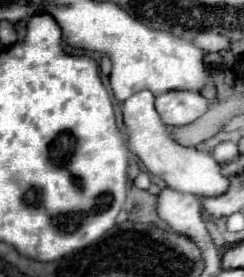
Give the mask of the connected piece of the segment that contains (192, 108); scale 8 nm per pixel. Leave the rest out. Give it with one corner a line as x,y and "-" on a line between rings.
170,90
156,98
156,110
164,124
184,126
200,118
208,110
208,100
200,92

